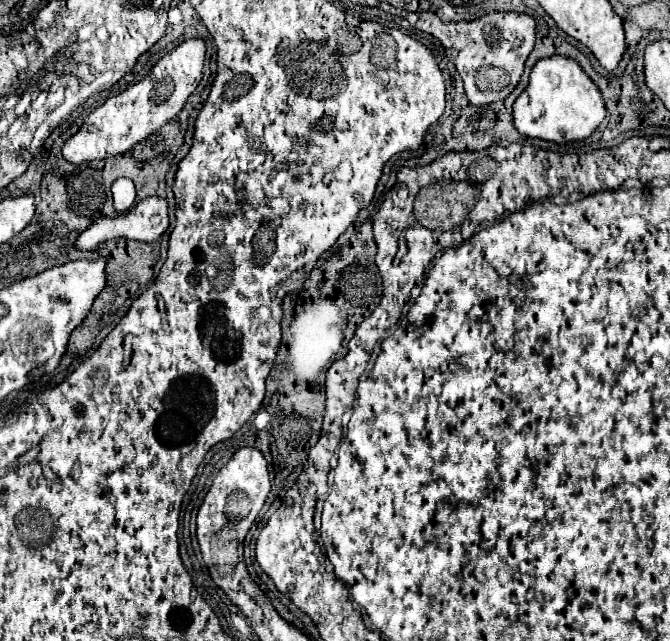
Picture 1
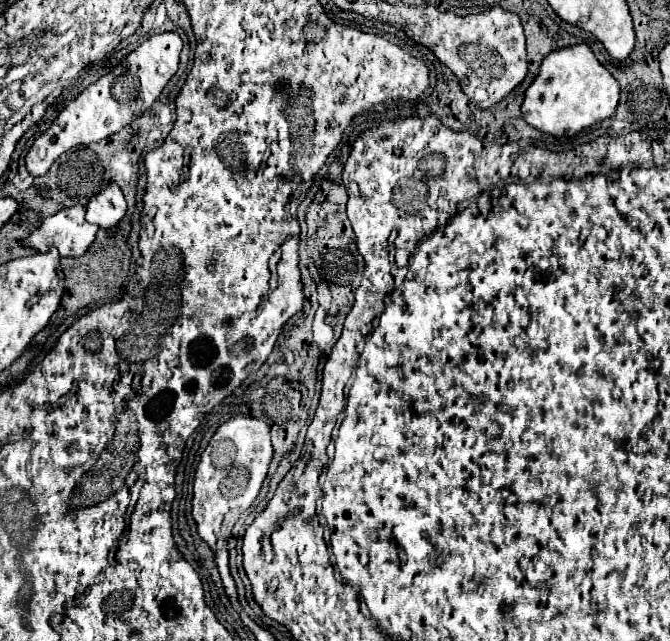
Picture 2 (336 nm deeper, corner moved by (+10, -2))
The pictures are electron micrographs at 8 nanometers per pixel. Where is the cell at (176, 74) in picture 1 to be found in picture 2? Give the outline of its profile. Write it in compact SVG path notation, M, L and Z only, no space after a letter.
M176 32L156 34L150 40L146 40L138 50L130 52L124 58L124 62L120 62L114 70L90 84L58 114L56 122L32 144L32 148L26 154L28 172L32 176L44 176L48 168L68 150L100 142L126 128L130 122L134 122L144 110L148 110L160 98L162 90L176 74L182 46L182 38Z

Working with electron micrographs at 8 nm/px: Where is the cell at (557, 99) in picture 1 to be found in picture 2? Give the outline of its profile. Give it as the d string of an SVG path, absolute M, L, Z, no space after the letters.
M576 44L550 52L542 64L536 80L528 86L522 104L522 118L536 130L562 138L573 136L614 114L618 106L620 88L612 74L596 60L588 44Z

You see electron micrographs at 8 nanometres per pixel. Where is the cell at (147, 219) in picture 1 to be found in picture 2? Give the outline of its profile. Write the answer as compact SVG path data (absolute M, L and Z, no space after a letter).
M72 206L46 218L38 230L34 230L26 244L38 252L58 248L60 256L82 256L96 238L98 226L88 224L84 206Z

